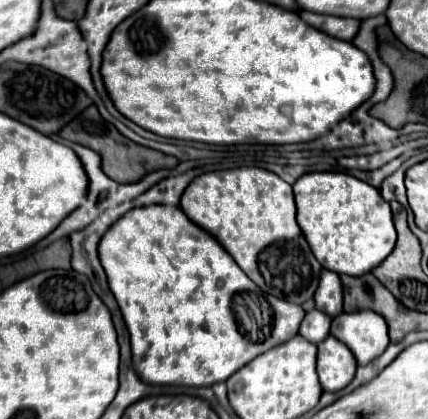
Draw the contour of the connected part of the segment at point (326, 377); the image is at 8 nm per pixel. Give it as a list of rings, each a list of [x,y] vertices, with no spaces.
[[[328,336],[318,344],[318,378],[324,392],[342,390],[354,374],[356,358],[338,338]]]

